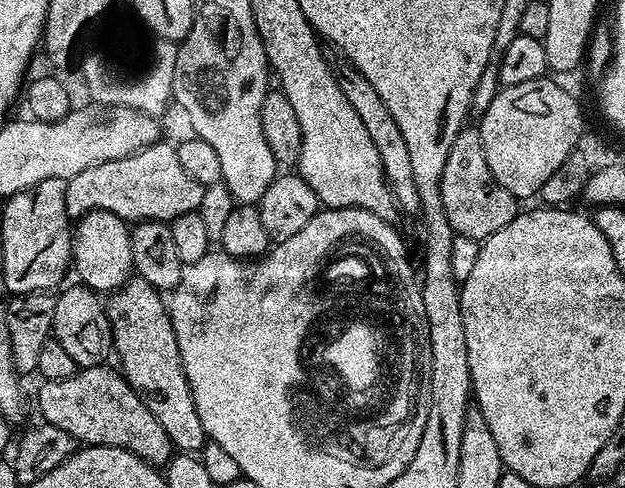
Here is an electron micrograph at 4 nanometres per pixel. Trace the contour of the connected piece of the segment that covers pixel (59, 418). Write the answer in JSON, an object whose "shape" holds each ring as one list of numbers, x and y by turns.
{"shape":[[111,365,85,366,77,369,75,374,68,379,47,379,39,384,40,391,36,394,36,406,40,409,40,418,45,422,54,424,54,428,62,428,77,443,85,446,117,446,134,452,142,460,146,460,157,468,167,467,168,461,174,456,174,447,170,436,166,436,162,424,154,420,154,412,146,408,146,404,140,399,132,385,124,379,123,373]]}

